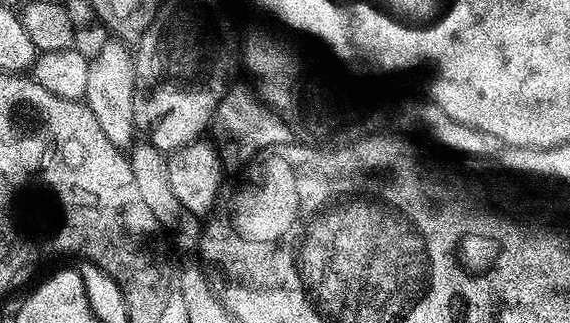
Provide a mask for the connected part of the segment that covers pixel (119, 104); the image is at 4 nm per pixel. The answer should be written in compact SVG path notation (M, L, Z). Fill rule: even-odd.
M109 39L97 55L89 58L87 91L84 104L95 115L103 135L115 143L115 147L125 151L134 144L135 130L135 57L130 46L120 39Z

